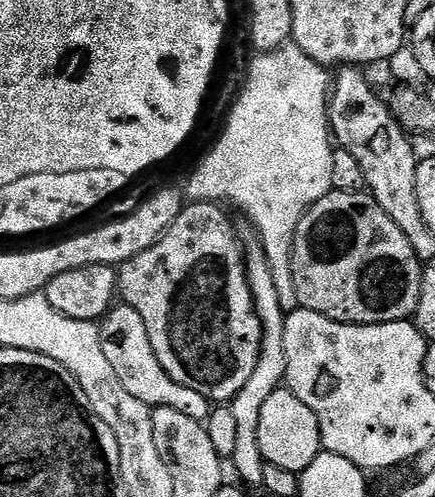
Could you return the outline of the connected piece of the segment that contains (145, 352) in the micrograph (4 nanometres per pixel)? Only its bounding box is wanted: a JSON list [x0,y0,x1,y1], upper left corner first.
[100,303,211,423]

